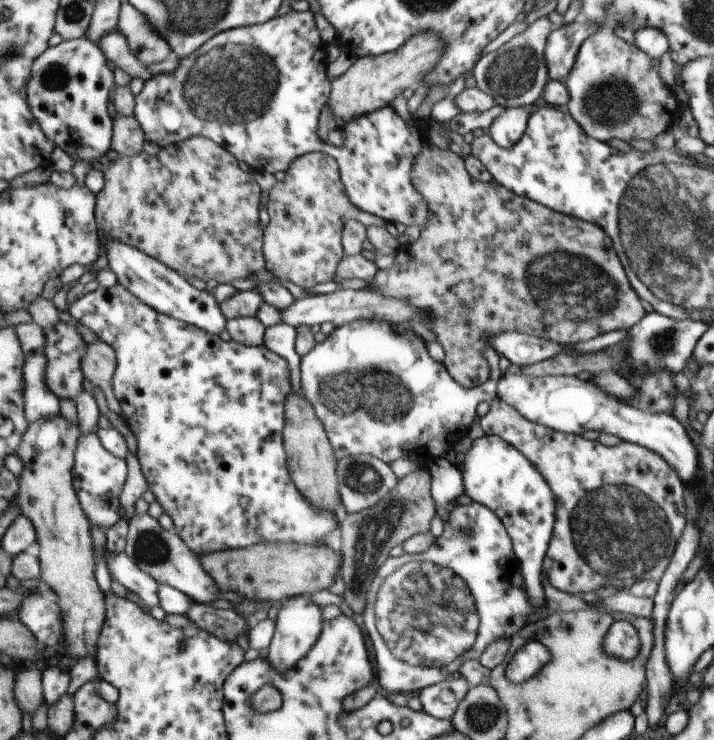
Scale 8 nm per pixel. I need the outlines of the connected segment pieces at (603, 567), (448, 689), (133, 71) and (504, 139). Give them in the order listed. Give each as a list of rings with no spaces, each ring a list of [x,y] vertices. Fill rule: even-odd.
[[[499,398],[486,405],[477,423],[485,435],[498,436],[518,449],[551,488],[556,512],[551,538],[542,560],[542,570],[557,590],[580,595],[606,586],[628,590],[639,581],[658,582],[672,560],[676,542],[687,523],[685,486],[677,472],[658,453],[629,441],[620,440],[618,444],[604,446],[598,440],[586,440],[581,435],[547,428],[527,420],[517,409]],[[607,468],[611,468],[611,474],[617,476],[615,480],[619,480],[619,470],[623,470],[623,485],[603,484],[603,474]]]
[[[449,676],[440,683],[421,689],[416,696],[422,710],[427,714],[438,719],[450,720],[468,688],[468,682],[463,677],[454,680]]]
[[[118,31],[110,32],[101,39],[100,47],[108,57],[109,62],[113,62],[115,67],[125,69],[132,78],[139,78],[141,82],[147,82],[153,75],[141,62],[141,59],[131,50],[127,37]]]
[[[505,108],[490,125],[489,136],[504,149],[511,148],[524,134],[529,111],[526,108]]]

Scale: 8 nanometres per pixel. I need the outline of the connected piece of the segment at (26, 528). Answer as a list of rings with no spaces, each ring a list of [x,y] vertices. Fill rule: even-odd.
[[[23,514],[19,515],[7,529],[2,546],[9,555],[16,557],[21,552],[34,550],[38,538],[33,521]]]

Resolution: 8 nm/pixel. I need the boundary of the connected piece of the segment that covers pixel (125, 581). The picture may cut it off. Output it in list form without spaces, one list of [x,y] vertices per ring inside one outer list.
[[[126,552],[120,555],[108,554],[112,578],[127,590],[142,596],[143,602],[150,608],[160,606],[160,584],[146,573]]]

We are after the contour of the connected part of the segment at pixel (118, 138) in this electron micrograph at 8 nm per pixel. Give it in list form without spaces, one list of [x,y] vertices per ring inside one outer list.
[[[119,115],[114,119],[113,148],[121,156],[135,156],[144,151],[146,134],[133,115]]]

